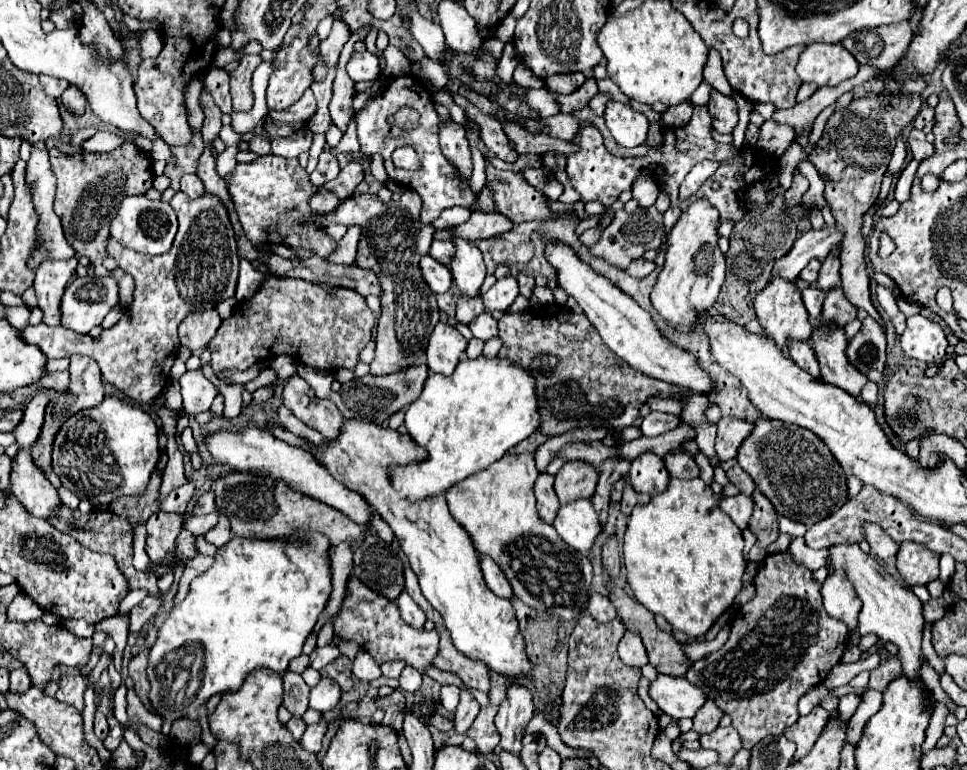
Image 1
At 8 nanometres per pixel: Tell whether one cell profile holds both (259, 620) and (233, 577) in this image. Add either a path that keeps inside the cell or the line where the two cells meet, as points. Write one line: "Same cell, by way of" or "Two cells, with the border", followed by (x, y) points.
Same cell, by way of (239, 600)

